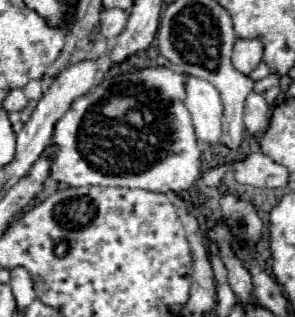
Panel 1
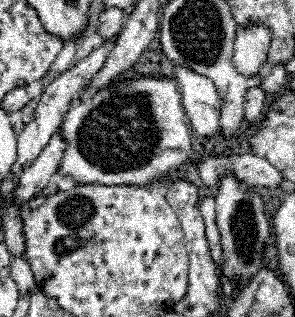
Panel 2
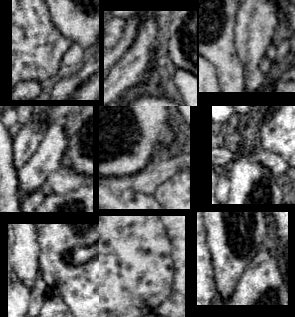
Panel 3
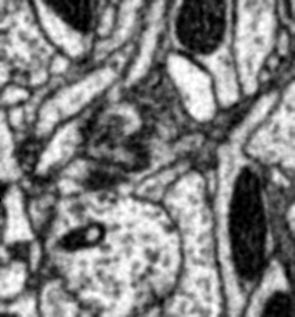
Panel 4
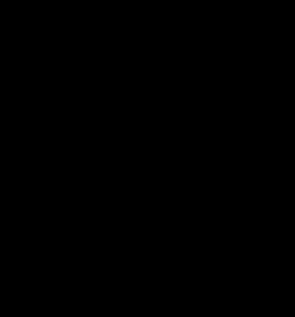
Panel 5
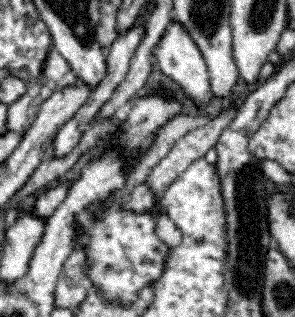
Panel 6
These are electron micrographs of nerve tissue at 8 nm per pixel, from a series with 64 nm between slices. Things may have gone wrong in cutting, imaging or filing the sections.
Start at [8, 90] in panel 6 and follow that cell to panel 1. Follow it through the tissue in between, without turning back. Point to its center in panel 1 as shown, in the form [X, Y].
[16, 100]

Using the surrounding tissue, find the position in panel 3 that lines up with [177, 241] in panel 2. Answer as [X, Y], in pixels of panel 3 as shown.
[165, 245]

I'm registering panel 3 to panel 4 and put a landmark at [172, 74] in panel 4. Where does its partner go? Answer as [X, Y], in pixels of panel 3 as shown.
[177, 85]

